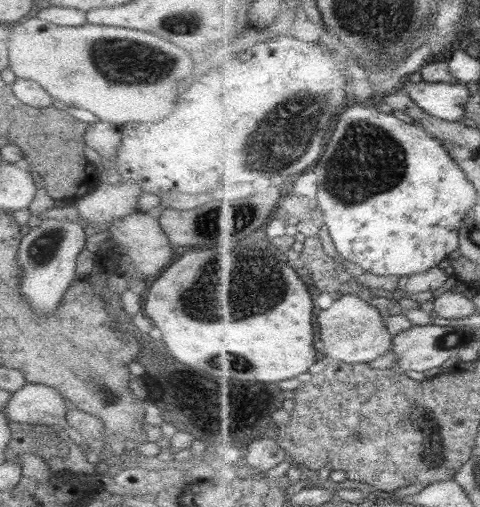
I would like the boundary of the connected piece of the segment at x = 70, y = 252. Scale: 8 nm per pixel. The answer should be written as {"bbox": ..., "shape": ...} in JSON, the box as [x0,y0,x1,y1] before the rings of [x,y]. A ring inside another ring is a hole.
{"bbox":[17,218,88,314],"shape":[[[42,218],[42,223],[22,238],[17,253],[21,266],[21,294],[37,314],[51,314],[63,300],[63,294],[79,275],[75,272],[77,255],[86,247],[88,231],[79,222]]]}

